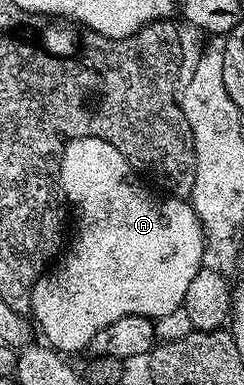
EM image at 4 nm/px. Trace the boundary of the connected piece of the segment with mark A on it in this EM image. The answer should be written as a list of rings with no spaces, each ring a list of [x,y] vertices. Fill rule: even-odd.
[[[77,137],[65,145],[59,188],[64,200],[68,204],[70,201],[77,212],[77,234],[69,250],[68,245],[64,250],[61,265],[54,264],[33,284],[31,298],[31,317],[40,336],[42,333],[46,337],[42,338],[62,355],[88,350],[95,334],[115,323],[115,319],[127,315],[156,319],[182,308],[187,286],[203,267],[204,261],[201,260],[207,254],[205,232],[192,204],[172,195],[156,197],[152,193],[154,190],[148,184],[141,185],[140,180],[133,162],[123,155],[123,151],[103,139]]]

